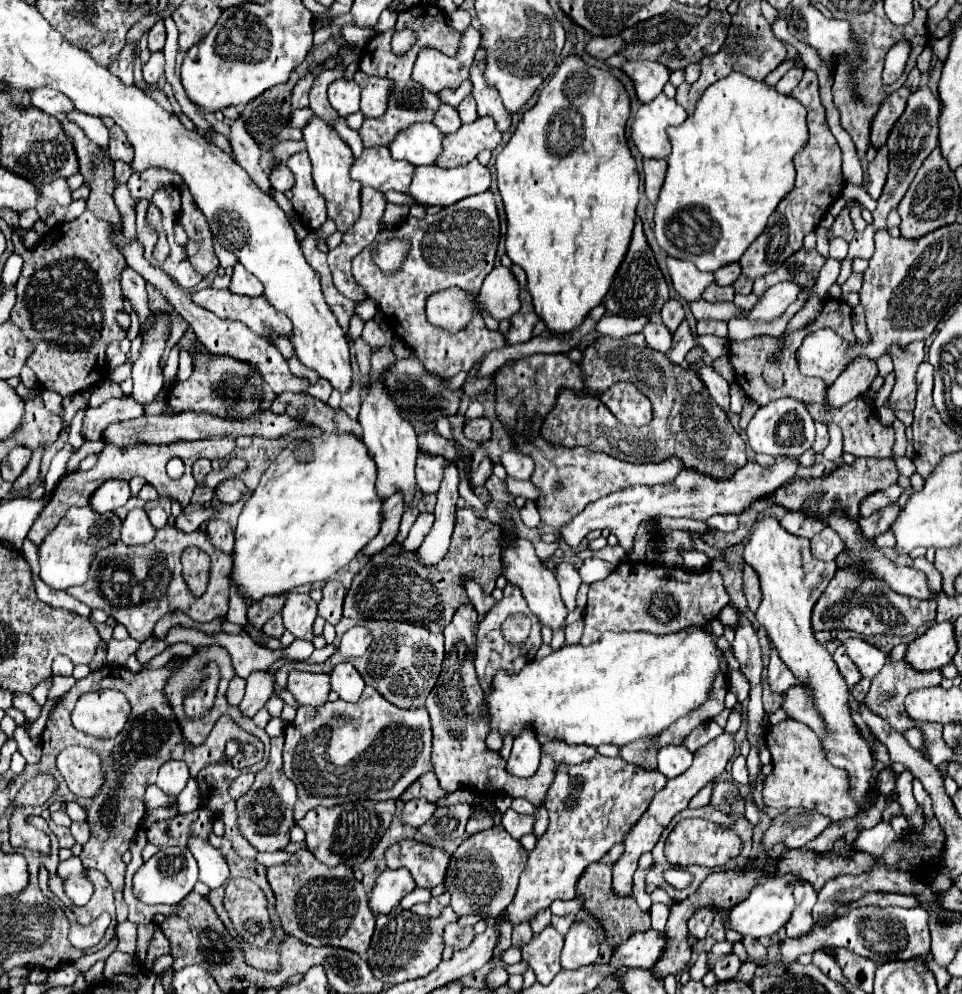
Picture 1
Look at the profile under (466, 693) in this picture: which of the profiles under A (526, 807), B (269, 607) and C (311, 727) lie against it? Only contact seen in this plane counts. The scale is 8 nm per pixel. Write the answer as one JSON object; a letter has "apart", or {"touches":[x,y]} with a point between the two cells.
{"A":{"touches":[526,799]},"B":"apart","C":{"touches":[428,715]}}

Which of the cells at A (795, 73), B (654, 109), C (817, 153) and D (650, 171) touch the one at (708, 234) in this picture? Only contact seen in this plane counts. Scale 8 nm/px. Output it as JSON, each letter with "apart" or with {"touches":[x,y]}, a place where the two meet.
{"A":{"touches":[779,91]},"B":{"touches":[668,134]},"C":{"touches":[793,170]},"D":{"touches":[664,181]}}

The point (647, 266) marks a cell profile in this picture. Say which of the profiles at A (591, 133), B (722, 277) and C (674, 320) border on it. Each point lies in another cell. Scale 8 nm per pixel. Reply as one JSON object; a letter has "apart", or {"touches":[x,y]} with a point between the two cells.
{"A":{"touches":[620,260]},"B":"apart","C":{"touches":[662,306]}}

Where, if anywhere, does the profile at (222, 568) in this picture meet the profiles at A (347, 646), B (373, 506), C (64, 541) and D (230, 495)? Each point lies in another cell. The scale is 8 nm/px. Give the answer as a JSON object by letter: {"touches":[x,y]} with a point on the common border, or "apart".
{"A":"apart","B":{"touches":[231,567]},"C":{"touches":[92,564]},"D":"apart"}

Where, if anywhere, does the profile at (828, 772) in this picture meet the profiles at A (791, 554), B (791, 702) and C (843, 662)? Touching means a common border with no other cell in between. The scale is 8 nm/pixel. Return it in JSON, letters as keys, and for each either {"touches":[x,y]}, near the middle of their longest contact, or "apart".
{"A":{"touches":[841,768]},"B":{"touches":[806,725]},"C":"apart"}

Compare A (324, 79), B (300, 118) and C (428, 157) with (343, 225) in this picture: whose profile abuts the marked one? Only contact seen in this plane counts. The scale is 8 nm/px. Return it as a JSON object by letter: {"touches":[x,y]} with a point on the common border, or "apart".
{"A":{"touches":[323,121]},"B":{"touches":[309,121]},"C":"apart"}

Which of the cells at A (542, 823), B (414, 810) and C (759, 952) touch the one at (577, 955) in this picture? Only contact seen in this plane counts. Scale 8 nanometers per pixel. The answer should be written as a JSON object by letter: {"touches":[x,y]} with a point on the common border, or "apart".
{"A":"apart","B":"apart","C":"apart"}

